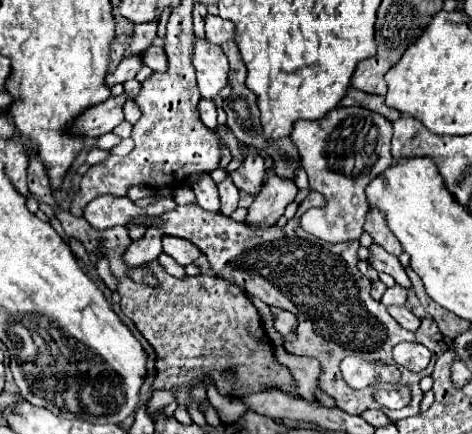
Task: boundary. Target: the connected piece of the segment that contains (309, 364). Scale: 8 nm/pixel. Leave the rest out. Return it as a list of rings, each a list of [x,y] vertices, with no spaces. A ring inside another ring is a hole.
[[[251,298],[251,302],[255,304],[257,312],[265,316],[265,330],[267,330],[267,334],[275,346],[275,356],[283,366],[287,366],[291,370],[293,378],[297,380],[297,388],[299,388],[301,398],[319,404],[315,398],[315,392],[319,390],[319,376],[321,376],[319,362],[313,358],[307,358],[307,356],[293,356],[291,352],[287,352],[283,348],[283,334],[279,334],[275,330],[275,318],[273,318],[271,306],[267,306],[265,302],[255,300],[255,298]]]

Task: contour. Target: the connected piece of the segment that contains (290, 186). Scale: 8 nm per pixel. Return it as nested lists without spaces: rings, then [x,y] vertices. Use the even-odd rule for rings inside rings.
[[[267,174],[255,202],[249,206],[247,222],[273,226],[289,202],[297,196],[297,186],[291,178],[281,178],[277,174]]]

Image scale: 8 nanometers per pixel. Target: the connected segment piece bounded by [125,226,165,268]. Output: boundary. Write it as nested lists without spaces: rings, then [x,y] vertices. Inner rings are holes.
[[[151,226],[147,228],[145,236],[139,238],[135,244],[131,244],[125,252],[125,262],[129,266],[141,266],[145,262],[157,260],[157,256],[161,254],[161,240],[163,240],[165,232],[159,226]]]

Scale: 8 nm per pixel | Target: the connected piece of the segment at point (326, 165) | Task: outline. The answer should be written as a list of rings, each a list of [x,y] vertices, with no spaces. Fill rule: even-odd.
[[[337,106],[319,120],[297,120],[293,124],[291,140],[309,176],[309,188],[327,198],[325,208],[311,208],[301,216],[299,224],[305,232],[327,242],[357,240],[363,234],[369,214],[365,186],[393,164],[391,136],[391,122],[361,106]]]

